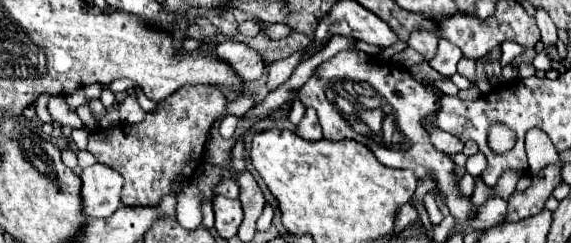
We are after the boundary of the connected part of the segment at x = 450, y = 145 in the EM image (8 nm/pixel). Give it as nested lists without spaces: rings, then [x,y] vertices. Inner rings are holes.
[[[431,113],[431,115],[427,115],[427,117],[423,119],[423,127],[427,129],[431,143],[433,143],[439,151],[445,151],[445,153],[449,153],[449,155],[461,153],[463,147],[465,147],[463,141],[459,141],[459,139],[457,139],[455,135],[451,135],[451,133],[443,133],[441,129],[435,129],[435,123],[433,123],[435,117],[437,117],[437,113]]]

